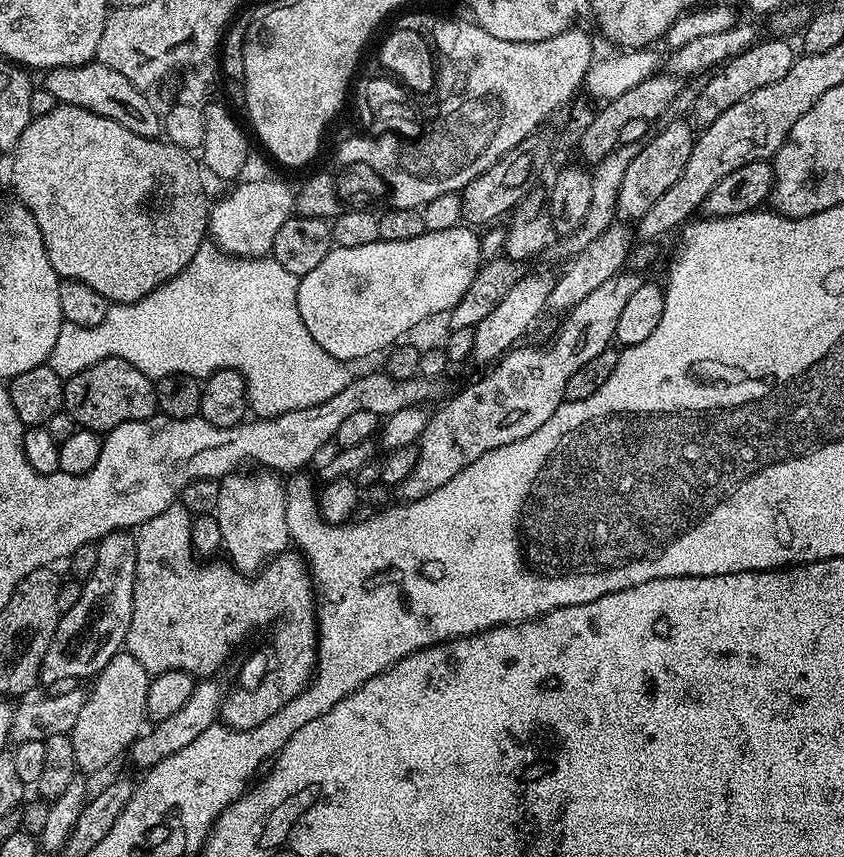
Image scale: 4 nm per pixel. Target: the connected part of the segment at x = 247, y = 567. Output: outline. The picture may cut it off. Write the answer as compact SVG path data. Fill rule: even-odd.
M237 470L221 479L214 515L221 531L223 551L228 551L227 559L232 567L242 573L259 572L269 560L289 547L286 484L271 470Z

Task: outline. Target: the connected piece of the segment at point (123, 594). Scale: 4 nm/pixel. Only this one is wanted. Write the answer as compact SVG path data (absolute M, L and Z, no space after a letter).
M117 530L103 536L96 549L98 562L87 580L83 581L82 598L78 598L78 602L61 615L54 638L46 650L46 658L42 658L41 685L47 686L61 678L74 678L79 682L95 678L106 662L125 647L130 614L134 610L134 578L138 562L136 537L131 531Z

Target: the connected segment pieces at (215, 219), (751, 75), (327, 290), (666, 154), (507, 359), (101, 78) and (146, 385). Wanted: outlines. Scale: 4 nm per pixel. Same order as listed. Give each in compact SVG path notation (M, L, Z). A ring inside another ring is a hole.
M248 180L245 184L239 184L229 196L211 205L207 235L211 243L229 256L267 257L282 222L294 215L293 189L288 189L280 180Z
M761 39L752 47L745 49L742 54L738 54L715 69L707 77L709 80L704 85L699 85L694 105L697 125L700 123L700 126L707 126L710 122L714 122L714 118L726 114L726 110L730 110L730 106L734 106L734 102L742 102L742 98L754 94L754 90L762 90L762 86L770 86L774 82L778 82L778 78L785 76L786 70L790 70L790 66L796 61L797 53L792 52L787 39L771 39Z
M457 226L438 232L425 231L418 238L410 238L410 242L379 239L370 242L370 246L333 247L332 252L322 258L321 264L310 270L310 274L300 277L296 291L298 314L302 314L306 330L310 330L310 338L314 338L314 342L318 342L326 354L345 362L353 362L352 360L360 360L363 356L391 349L423 320L428 320L439 312L451 312L452 307L464 297L466 290L470 290L470 282L474 282L482 267L480 236L472 232L475 231L471 227Z
M684 118L669 119L667 121L669 124L656 137L653 135L643 141L642 147L630 162L630 166L626 166L626 174L622 174L622 184L618 186L614 205L615 215L621 221L641 220L646 210L650 210L650 206L654 206L654 202L658 202L658 198L662 198L662 194L666 194L666 190L670 190L670 186L678 182L682 174L682 166L686 166L690 158L694 139L693 125L691 123L688 125L686 121L687 119Z
M627 270L617 272L614 278L606 278L602 286L586 294L586 298L561 319L564 321L549 348L513 348L495 361L481 380L462 389L437 412L433 411L418 441L420 453L414 474L398 485L399 499L407 502L426 498L426 494L434 494L438 486L446 486L454 474L462 474L470 462L478 462L482 454L490 454L490 450L498 450L498 446L510 446L510 442L518 442L518 438L526 438L526 434L534 434L534 430L564 403L566 382L570 382L571 376L613 343L618 317L641 282L637 273Z
M99 62L82 66L62 66L49 68L43 73L42 86L54 94L61 104L78 106L82 110L90 110L99 116L110 118L110 122L118 122L118 126L126 126L126 130L134 130L134 134L159 137L162 132L162 112L152 105L152 100L145 89L134 86L130 78L122 78L118 70L110 70L110 66Z
M106 358L64 381L63 411L76 419L81 429L101 434L122 422L148 420L157 415L156 386L153 377L142 374L122 358Z

